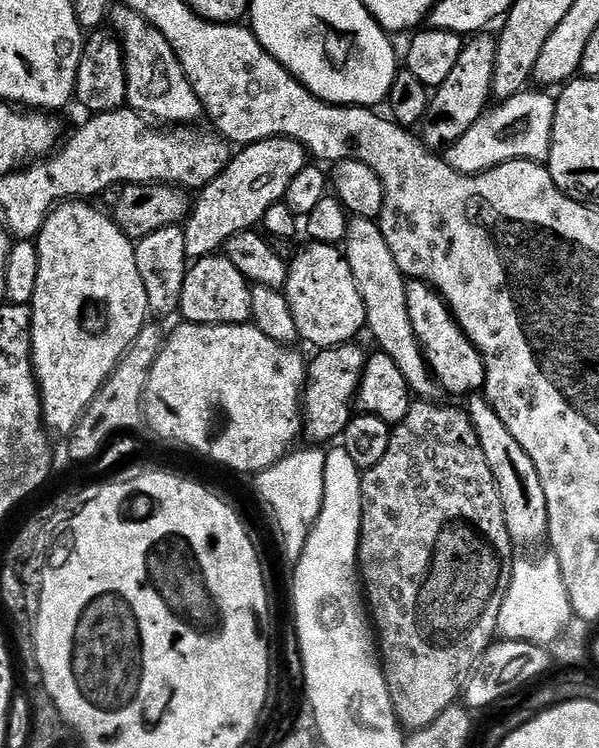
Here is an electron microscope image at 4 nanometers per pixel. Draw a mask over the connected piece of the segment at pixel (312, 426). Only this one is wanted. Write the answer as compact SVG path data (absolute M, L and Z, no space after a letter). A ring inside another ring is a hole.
M349 342L339 348L325 348L315 353L316 357L308 364L308 383L304 386L302 415L305 437L309 436L311 443L324 446L327 440L343 437L349 420L354 415L356 391L364 373L369 353L359 348L359 343Z

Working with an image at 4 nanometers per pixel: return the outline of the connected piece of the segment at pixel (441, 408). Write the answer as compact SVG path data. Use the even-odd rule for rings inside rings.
M414 402L408 407L406 418L392 428L390 446L386 446L386 455L378 466L367 469L361 482L364 495L364 513L360 527L360 578L363 591L366 593L366 604L370 609L370 619L378 637L378 651L384 666L384 677L390 690L390 698L394 706L394 714L400 720L401 728L415 730L430 726L442 710L453 707L461 699L465 683L484 652L497 639L498 610L502 610L502 602L506 598L506 590L510 586L512 565L514 563L514 545L507 533L506 521L503 518L502 500L498 494L498 486L494 474L490 474L490 466L486 462L486 454L482 454L482 446L478 442L478 434L474 430L471 418L463 407L447 408L441 402Z

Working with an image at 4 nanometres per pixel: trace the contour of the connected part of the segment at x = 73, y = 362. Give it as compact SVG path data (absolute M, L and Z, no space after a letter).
M80 198L57 204L34 240L38 250L38 286L34 286L30 305L32 369L40 388L44 426L49 433L56 435L57 432L61 438L72 433L134 338L138 338L150 320L146 286L142 286L142 274L138 274L135 243L116 225L109 213L107 216L88 204L91 203Z

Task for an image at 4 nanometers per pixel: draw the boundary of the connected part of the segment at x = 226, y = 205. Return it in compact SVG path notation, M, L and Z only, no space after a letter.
M275 136L269 140L263 140L257 144L245 144L233 155L232 161L226 166L226 170L222 174L218 174L218 178L214 178L214 182L210 182L206 187L199 189L198 195L195 197L192 205L192 211L188 213L188 219L183 225L184 237L186 238L186 254L190 258L199 258L202 256L210 256L219 253L221 249L227 245L231 236L239 232L246 232L255 229L257 225L263 221L266 210L270 210L270 206L281 203L283 201L286 190L290 190L290 182L294 182L294 178L304 167L310 162L310 153L304 149L298 142L294 142L285 136Z

